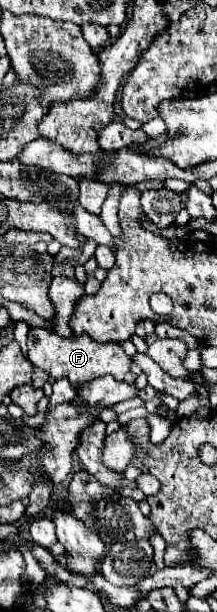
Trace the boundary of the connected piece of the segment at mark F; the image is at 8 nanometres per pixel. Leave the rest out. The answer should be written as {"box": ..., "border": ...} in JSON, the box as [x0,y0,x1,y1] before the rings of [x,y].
{"box":[27,328,131,388],"border":[[[31,328],[27,348],[29,348],[27,358],[35,366],[45,370],[49,374],[49,378],[53,378],[53,380],[67,378],[75,388],[85,382],[91,382],[95,378],[107,376],[107,374],[111,374],[115,380],[121,382],[131,366],[131,358],[127,358],[127,354],[123,352],[123,348],[117,342],[99,344],[99,342],[91,340],[91,336],[87,336],[87,334],[59,338],[49,328]]]}

